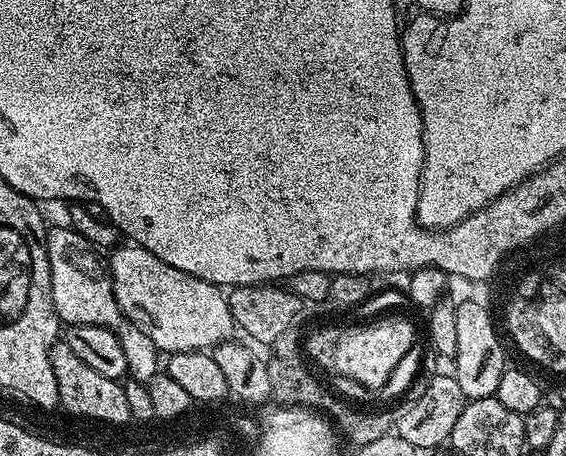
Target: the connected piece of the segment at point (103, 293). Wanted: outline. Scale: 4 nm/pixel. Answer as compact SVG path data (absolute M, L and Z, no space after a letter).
M64 224L56 230L52 229L46 239L47 255L49 256L49 272L51 273L51 295L60 323L67 326L77 324L97 324L114 332L125 350L127 374L136 382L144 384L152 376L160 373L161 354L156 350L153 341L133 325L121 312L111 287L111 276L100 251L85 240L70 225Z

